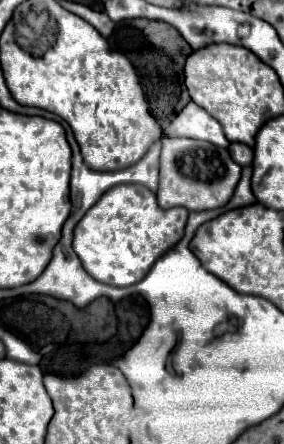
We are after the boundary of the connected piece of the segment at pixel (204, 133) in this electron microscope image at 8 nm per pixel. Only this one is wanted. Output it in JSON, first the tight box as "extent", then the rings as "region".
{"extent":[164,102,230,148],"region":[[[188,102],[176,114],[176,118],[164,130],[164,134],[206,140],[206,142],[214,142],[214,146],[226,146],[226,148],[230,144],[222,132],[222,126],[204,108],[200,108],[194,102]]]}

